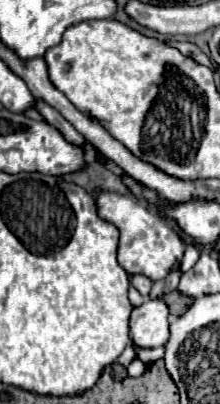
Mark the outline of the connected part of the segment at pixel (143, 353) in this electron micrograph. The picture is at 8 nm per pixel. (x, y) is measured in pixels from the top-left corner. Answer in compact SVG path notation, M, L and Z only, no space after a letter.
M133 345L133 347L137 351L137 359L141 359L143 363L155 363L157 359L163 357L163 349L161 347L159 349L143 349L143 347L137 347L137 345Z

